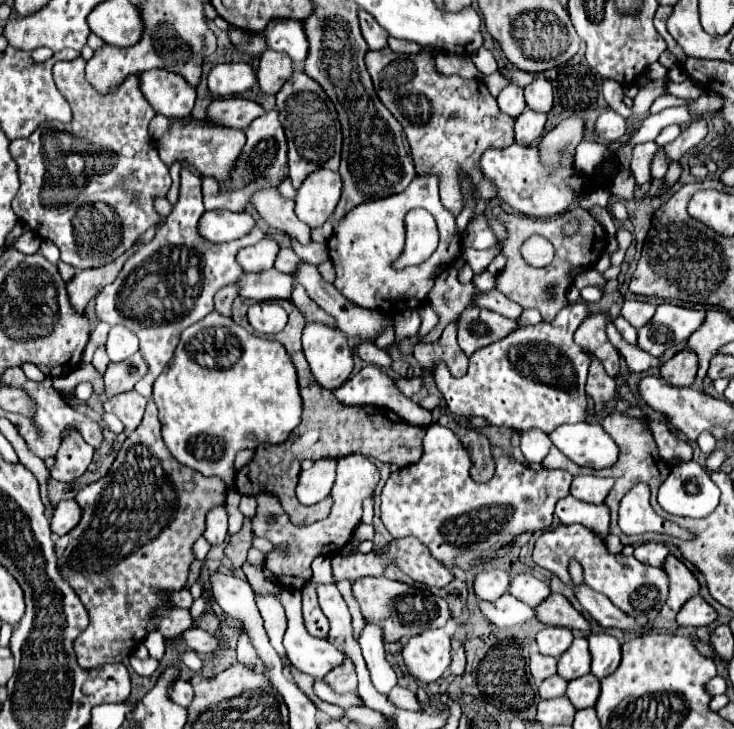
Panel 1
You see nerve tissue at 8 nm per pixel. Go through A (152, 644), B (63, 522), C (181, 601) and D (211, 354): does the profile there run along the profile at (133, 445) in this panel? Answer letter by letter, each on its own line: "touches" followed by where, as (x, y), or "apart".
A: touches (147, 634)
B: touches (78, 522)
C: touches (173, 593)
D: touches (174, 457)

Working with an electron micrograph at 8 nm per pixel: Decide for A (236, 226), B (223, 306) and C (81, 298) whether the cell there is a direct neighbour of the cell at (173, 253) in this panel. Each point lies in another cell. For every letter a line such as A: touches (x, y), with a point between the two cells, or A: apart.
A: touches (220, 242)
B: touches (220, 290)
C: touches (118, 272)

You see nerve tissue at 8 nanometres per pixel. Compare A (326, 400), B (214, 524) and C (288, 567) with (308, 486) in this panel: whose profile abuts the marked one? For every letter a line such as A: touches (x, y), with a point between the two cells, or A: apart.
A: touches (296, 488)
B: apart
C: touches (335, 477)

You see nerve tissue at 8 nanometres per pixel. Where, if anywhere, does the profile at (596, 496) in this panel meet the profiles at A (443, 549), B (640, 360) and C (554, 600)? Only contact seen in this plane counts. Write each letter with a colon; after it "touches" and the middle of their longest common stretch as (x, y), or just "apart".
A: touches (570, 485)
B: apart
C: apart

